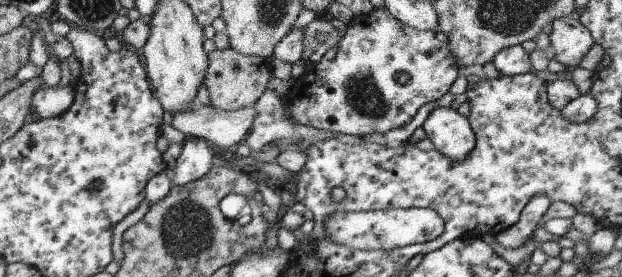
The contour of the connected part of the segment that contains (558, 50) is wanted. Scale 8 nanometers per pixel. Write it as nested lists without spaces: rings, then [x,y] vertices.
[[[561,16],[551,22],[550,58],[572,70],[579,65],[581,58],[594,44],[591,34],[579,20],[571,16]]]

